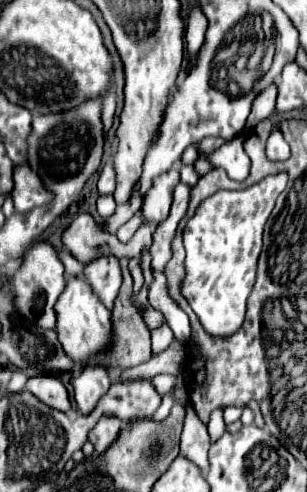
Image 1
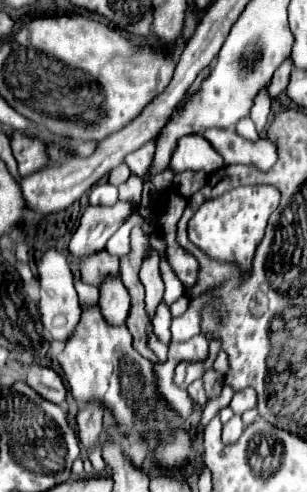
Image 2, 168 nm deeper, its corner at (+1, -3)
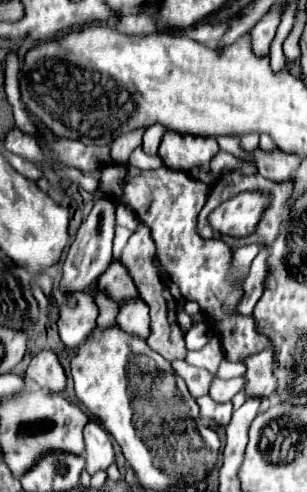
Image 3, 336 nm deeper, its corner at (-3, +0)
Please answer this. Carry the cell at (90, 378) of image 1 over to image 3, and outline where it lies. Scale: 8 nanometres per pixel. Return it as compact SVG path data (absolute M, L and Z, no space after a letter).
M87 423L85 425L85 471L95 475L97 471L107 471L111 463L115 463L115 449L111 435L103 429L101 423Z

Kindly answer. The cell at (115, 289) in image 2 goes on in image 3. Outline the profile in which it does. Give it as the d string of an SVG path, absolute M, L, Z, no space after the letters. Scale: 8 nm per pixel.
M137 299L137 303L125 303L125 307L121 307L117 315L117 325L123 331L133 333L145 341L151 331L149 329L149 307L145 307L141 299Z

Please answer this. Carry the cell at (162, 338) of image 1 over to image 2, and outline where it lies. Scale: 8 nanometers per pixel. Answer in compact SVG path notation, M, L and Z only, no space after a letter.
M151 250L151 256L141 264L139 278L141 278L143 286L145 286L145 310L147 310L147 316L153 318L155 308L163 298L163 280L161 280L161 274L159 274L159 258L157 258L155 250Z

